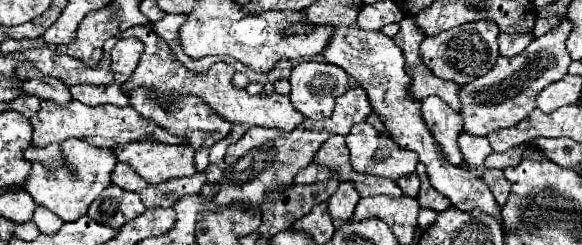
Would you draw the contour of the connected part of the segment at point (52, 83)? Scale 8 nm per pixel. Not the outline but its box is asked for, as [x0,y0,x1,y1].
[17,64,71,106]

